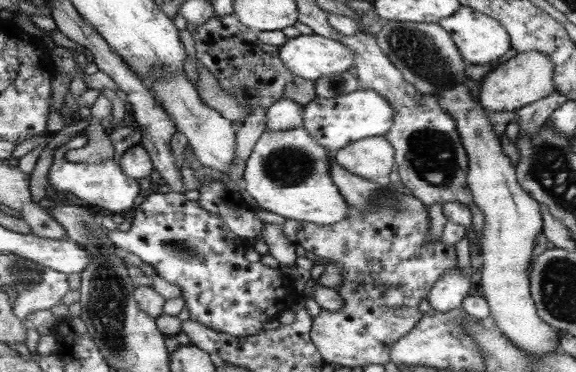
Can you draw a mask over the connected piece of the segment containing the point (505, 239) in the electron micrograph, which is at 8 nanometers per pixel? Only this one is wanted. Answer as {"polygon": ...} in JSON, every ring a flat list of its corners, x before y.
{"polygon":[[387,21,381,31,376,35,379,47,386,53,391,61,398,66,402,75,410,81,420,92,425,95,438,96,441,106,453,116,460,132,463,147,469,156,469,181,470,190,474,194,474,202,486,216,486,225,480,238,483,251,483,269,481,269,481,287,483,298,490,306,490,316,494,319,497,328,505,339,512,341,520,350,526,351,532,356,547,355,549,352,557,352,560,349,559,333,557,329,549,326,537,314,535,303,531,298,530,269,531,256,535,245,536,235,542,231,543,220,540,203,522,187,517,179,517,168,513,167,511,159,503,153,501,141,495,135,495,129,483,106,478,102,473,103,469,89,465,87,465,60,459,52,458,44,453,36,438,23,417,22,391,22]]}

